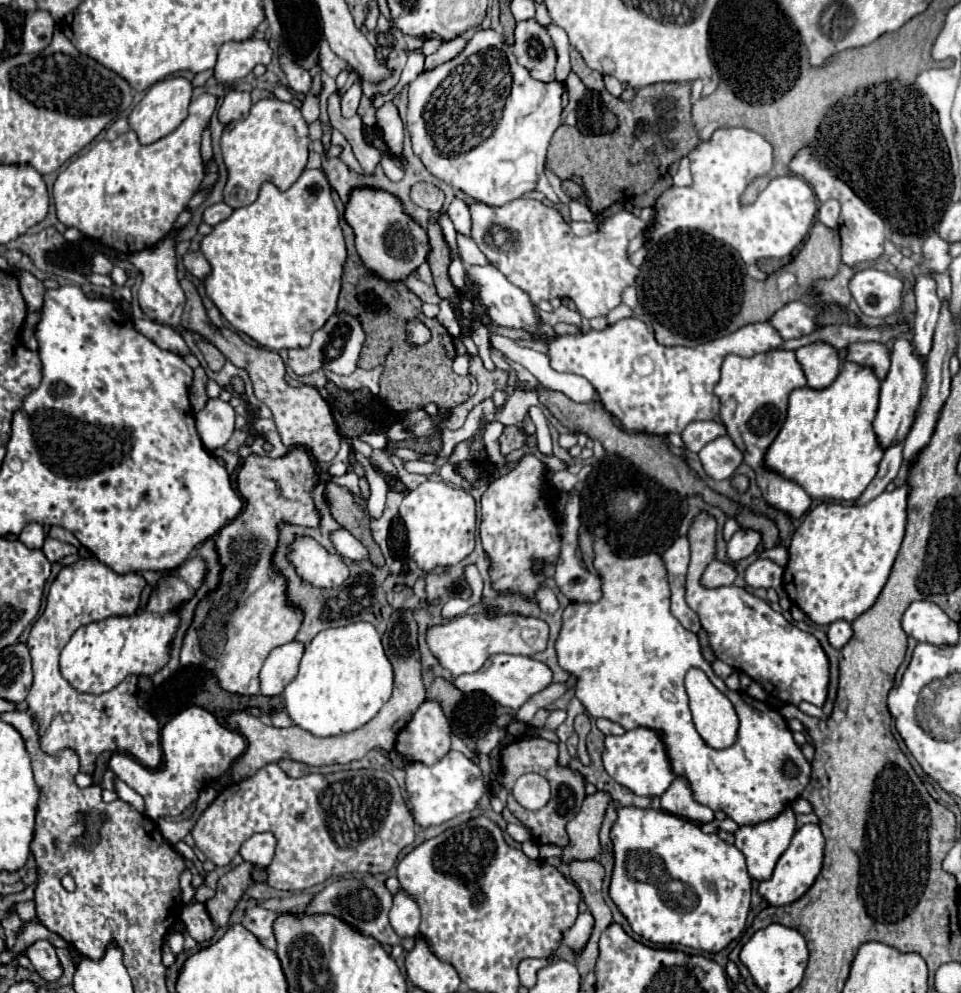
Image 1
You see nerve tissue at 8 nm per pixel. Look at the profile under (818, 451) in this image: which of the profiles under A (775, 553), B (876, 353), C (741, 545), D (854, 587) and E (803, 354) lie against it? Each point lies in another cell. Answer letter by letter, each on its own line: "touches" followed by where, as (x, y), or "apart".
A: apart
B: touches (866, 366)
C: apart
D: touches (837, 501)
E: touches (829, 384)

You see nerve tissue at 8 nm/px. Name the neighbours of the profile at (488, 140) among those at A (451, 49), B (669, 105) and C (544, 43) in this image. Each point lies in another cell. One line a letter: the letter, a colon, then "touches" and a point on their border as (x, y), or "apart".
A: touches (451, 58)
B: touches (550, 143)
C: touches (528, 68)

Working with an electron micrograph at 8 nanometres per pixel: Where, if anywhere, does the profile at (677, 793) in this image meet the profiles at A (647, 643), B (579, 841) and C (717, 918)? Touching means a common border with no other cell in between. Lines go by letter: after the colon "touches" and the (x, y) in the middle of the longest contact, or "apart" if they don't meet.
A: touches (692, 793)
B: apart
C: touches (681, 816)

